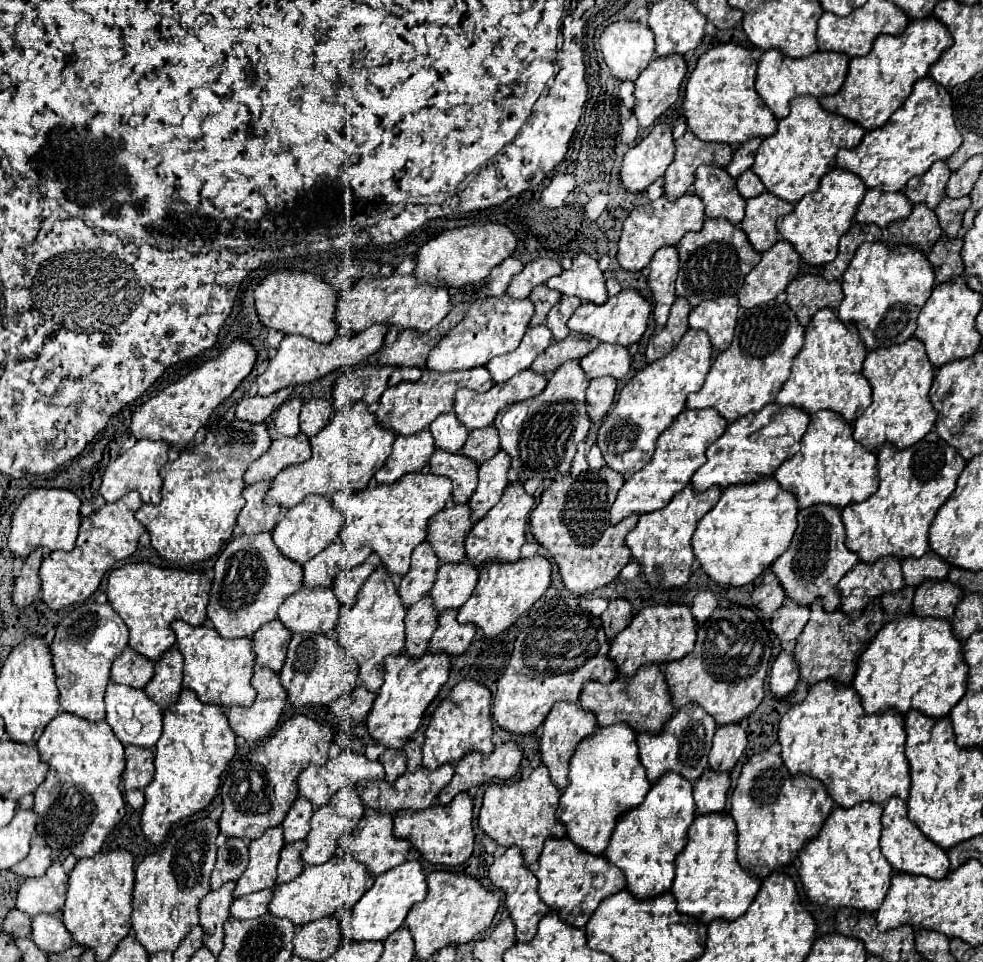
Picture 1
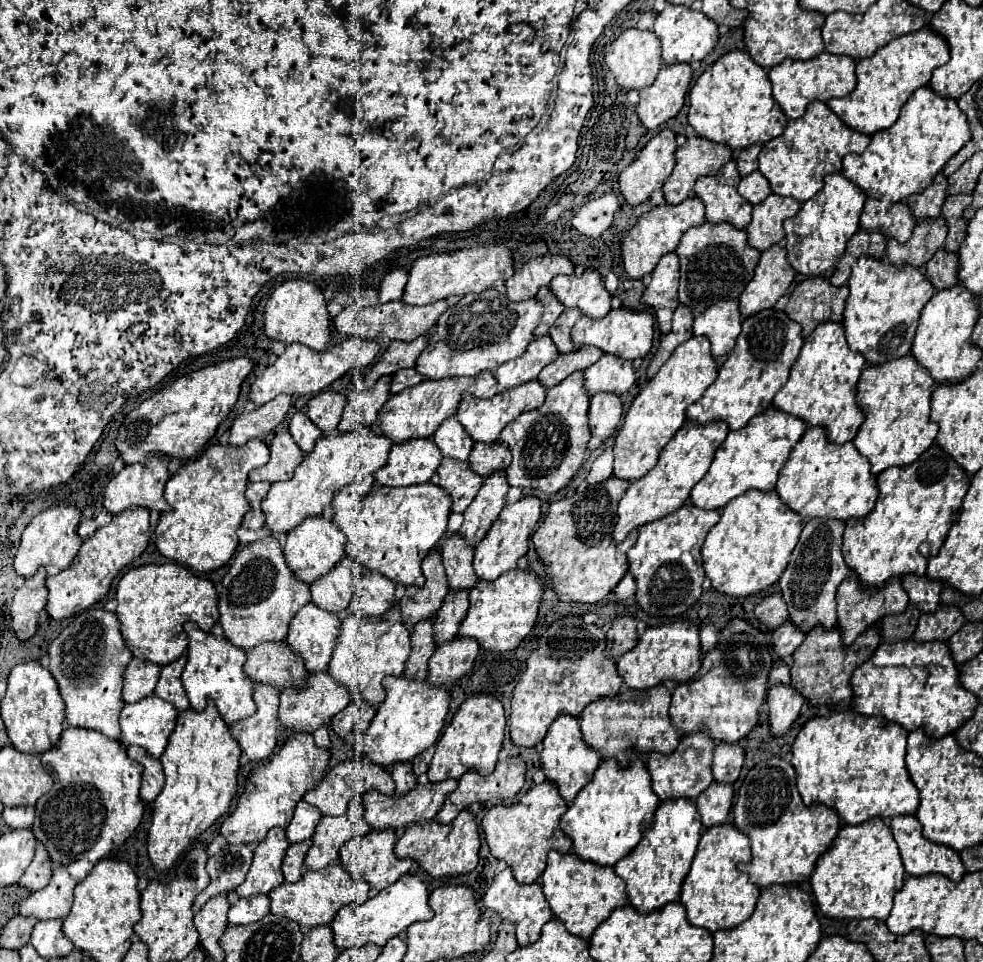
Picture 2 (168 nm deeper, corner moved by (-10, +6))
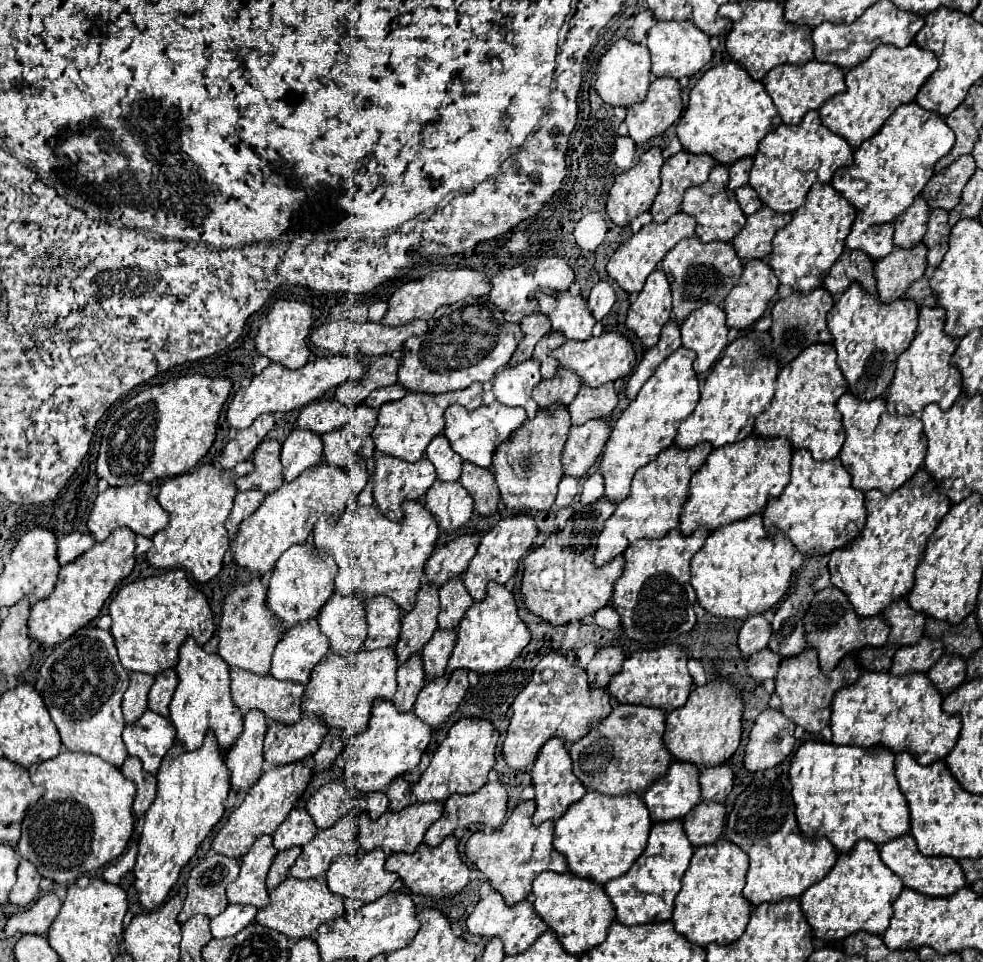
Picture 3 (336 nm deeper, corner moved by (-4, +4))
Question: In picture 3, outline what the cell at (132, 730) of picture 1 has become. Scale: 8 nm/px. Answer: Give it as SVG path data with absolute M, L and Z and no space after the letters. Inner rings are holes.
M145 710L139 720L125 726L123 742L131 756L141 758L145 772L155 774L161 758L175 744L175 728L169 718Z

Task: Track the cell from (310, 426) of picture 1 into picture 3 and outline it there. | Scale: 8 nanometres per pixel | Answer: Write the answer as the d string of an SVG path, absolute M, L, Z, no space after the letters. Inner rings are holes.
M317 400L301 410L297 418L297 426L321 436L325 432L341 428L351 418L353 418L353 410L341 404L339 400Z

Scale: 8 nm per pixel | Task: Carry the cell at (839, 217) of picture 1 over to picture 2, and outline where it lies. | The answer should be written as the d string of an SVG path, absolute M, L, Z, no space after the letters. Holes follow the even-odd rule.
M829 174L815 198L807 200L799 214L785 220L785 248L791 268L805 276L829 278L835 272L835 262L845 254L847 240L859 230L859 216L865 204L865 194L851 184L843 174Z

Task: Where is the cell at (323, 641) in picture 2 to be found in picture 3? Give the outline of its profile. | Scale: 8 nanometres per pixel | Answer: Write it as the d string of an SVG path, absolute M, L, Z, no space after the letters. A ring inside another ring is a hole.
M317 618L303 620L289 628L289 632L279 640L269 672L281 680L307 684L315 664L319 664L327 652L329 642L319 630Z

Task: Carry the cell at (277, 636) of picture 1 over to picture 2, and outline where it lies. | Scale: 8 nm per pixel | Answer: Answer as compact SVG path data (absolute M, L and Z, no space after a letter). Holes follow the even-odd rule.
M265 642L255 650L247 652L245 676L259 684L271 684L279 692L285 688L305 688L307 670L303 660L287 648L285 642Z

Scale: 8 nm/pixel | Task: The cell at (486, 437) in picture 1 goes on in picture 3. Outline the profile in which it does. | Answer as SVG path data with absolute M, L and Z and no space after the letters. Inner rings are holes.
M463 462L463 472L459 482L475 500L475 510L479 514L493 514L499 502L499 488L491 468L481 468L471 462Z

